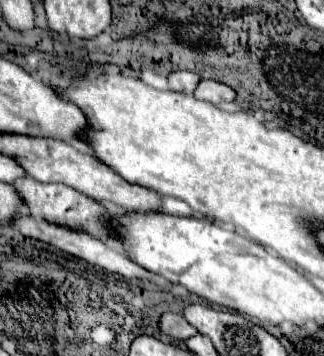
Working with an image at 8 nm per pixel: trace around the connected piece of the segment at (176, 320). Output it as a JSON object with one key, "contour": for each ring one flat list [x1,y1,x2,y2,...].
{"contour":[[167,312,161,316,161,322,159,322,161,330,177,340,187,340,191,336,197,334,197,330,183,318,183,314,173,314,173,312]]}

